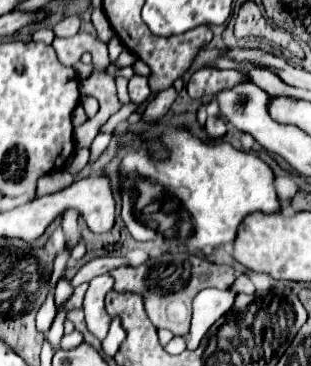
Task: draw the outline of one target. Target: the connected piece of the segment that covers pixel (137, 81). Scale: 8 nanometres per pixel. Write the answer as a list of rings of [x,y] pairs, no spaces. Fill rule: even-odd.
[[[133,76],[129,80],[129,96],[133,104],[141,104],[143,100],[147,100],[147,96],[151,94],[149,86],[147,86],[147,78],[145,76]]]

